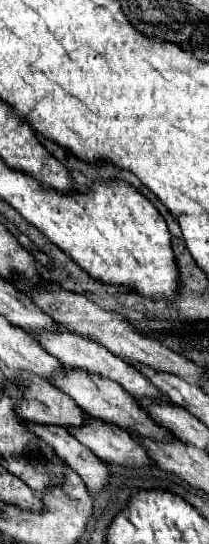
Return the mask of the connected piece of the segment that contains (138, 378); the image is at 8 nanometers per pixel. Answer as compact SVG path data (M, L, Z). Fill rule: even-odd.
M59 326L59 334L31 334L41 346L43 350L47 350L49 354L55 354L55 358L59 358L59 362L63 362L65 366L73 366L73 368L83 368L83 370L89 370L89 372L95 372L95 374L101 374L103 378L109 378L109 380L115 380L119 382L131 396L137 396L137 398L165 398L141 372L137 372L133 366L129 366L127 362L123 362L121 358L115 358L115 354L111 354L109 350L103 350L103 346L99 346L97 342L91 342L89 338L81 336L81 334L75 334L71 330L67 330L65 326Z

